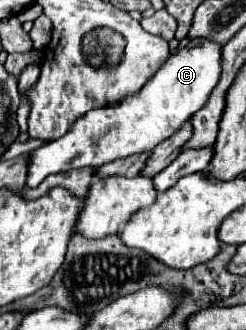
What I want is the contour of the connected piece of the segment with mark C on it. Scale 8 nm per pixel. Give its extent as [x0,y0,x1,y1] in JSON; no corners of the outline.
[28,39,222,187]

